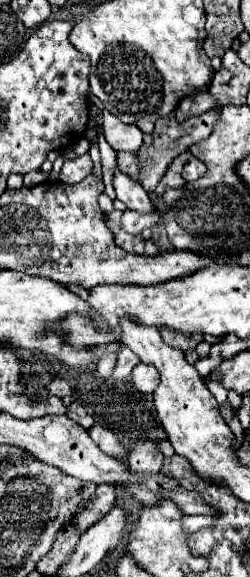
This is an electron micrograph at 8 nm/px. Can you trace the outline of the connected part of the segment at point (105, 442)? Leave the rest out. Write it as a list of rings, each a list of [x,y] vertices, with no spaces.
[[[93,424],[93,426],[87,430],[87,434],[89,434],[89,436],[93,438],[93,442],[101,448],[101,452],[105,452],[107,456],[111,456],[111,458],[115,458],[115,460],[125,462],[125,458],[127,458],[127,448],[119,442],[119,438],[117,438],[111,430],[107,430],[107,428],[99,426],[99,424]]]

